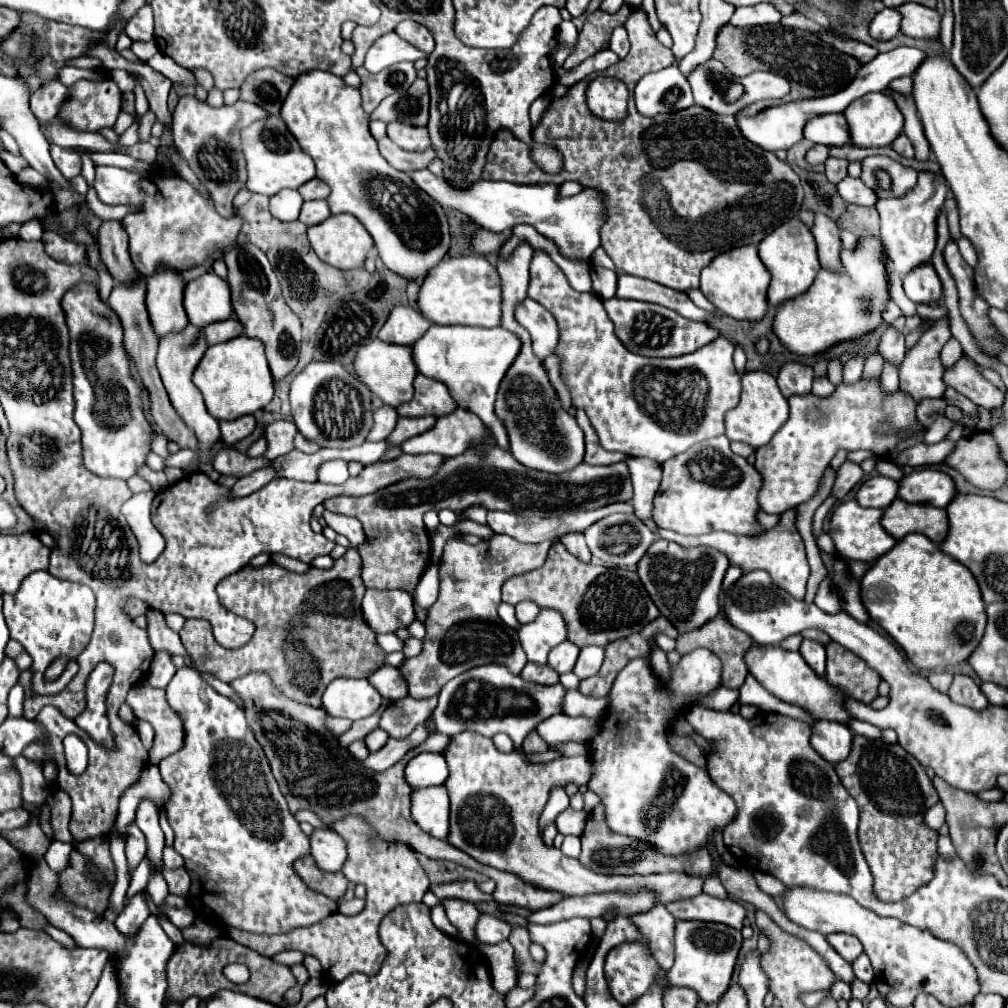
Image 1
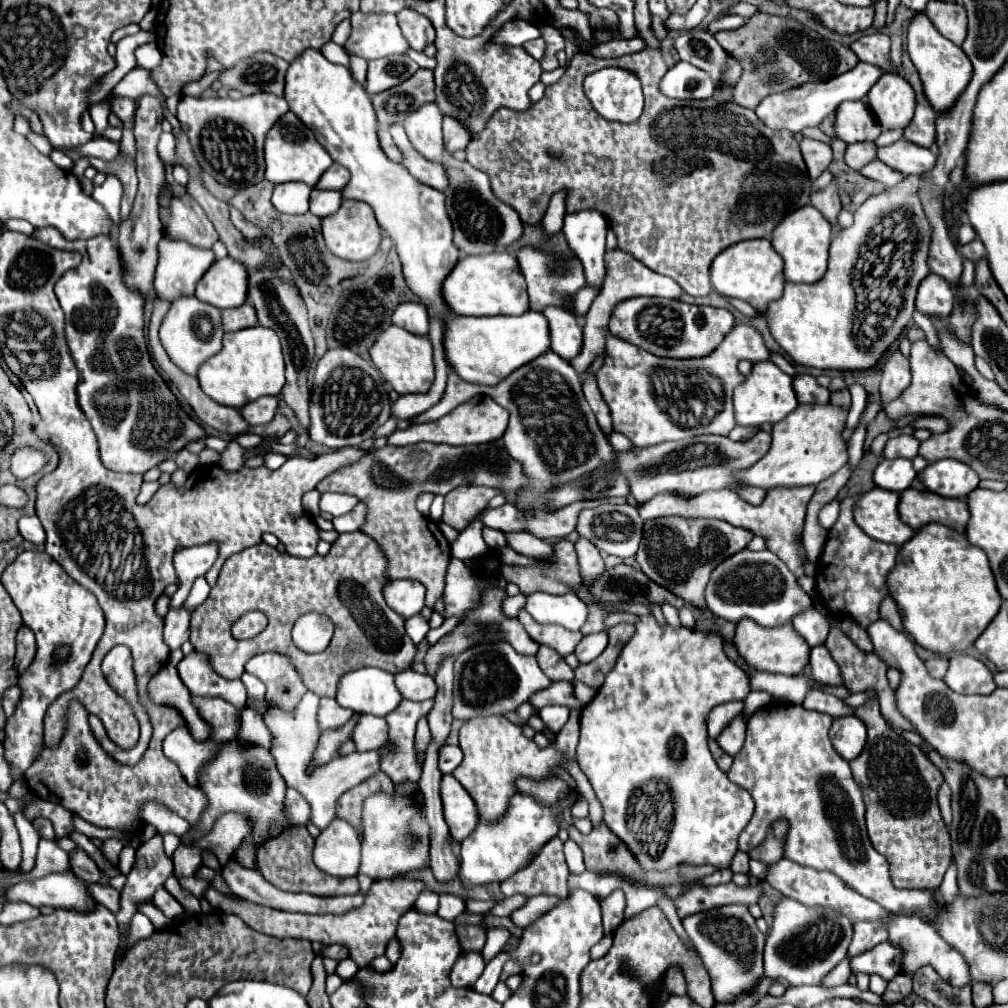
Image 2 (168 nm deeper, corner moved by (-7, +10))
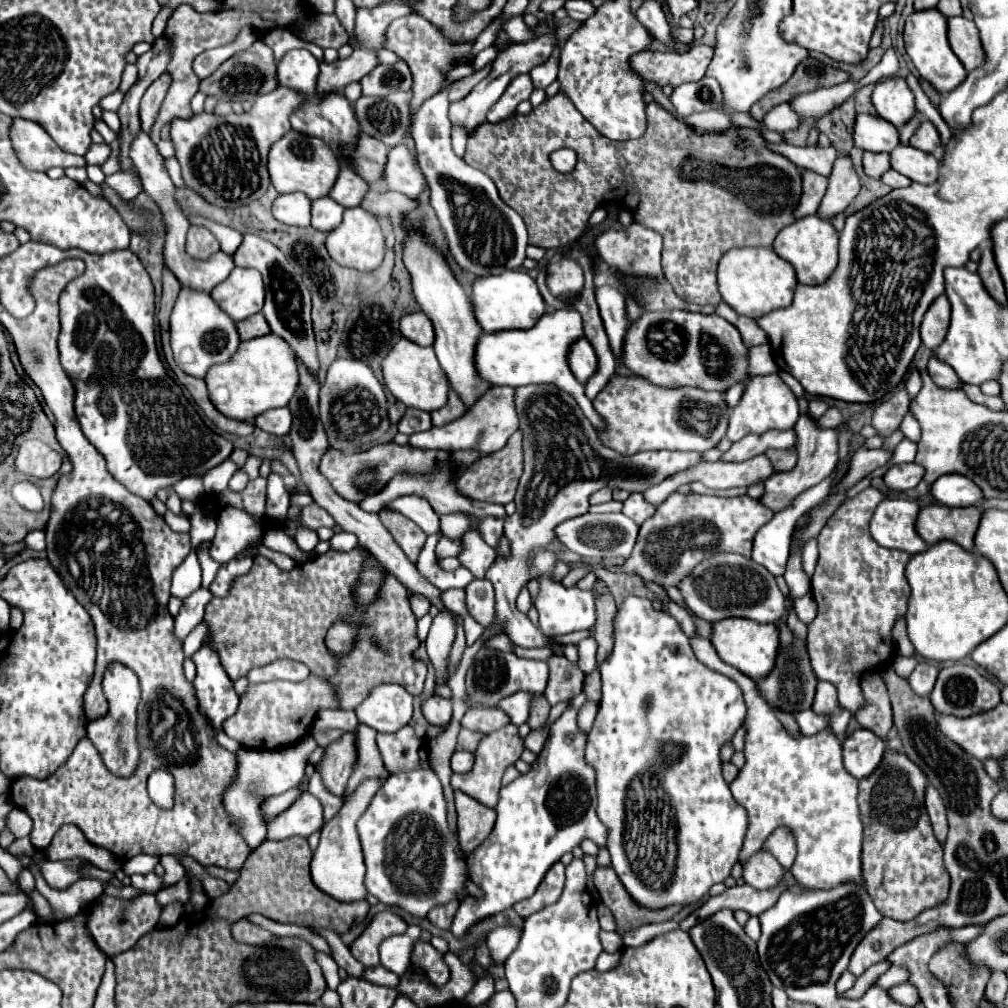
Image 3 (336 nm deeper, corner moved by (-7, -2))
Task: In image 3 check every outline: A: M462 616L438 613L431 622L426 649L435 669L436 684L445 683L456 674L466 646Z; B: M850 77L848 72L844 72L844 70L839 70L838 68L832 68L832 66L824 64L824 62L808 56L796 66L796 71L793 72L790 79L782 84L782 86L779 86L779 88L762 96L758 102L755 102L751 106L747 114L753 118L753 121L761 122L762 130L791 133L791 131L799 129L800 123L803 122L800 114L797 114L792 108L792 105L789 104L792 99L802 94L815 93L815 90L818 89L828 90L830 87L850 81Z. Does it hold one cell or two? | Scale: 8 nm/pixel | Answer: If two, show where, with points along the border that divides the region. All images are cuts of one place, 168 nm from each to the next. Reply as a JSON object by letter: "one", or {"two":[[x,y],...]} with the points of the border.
{"A":{"two":[[453,614],[454,636],[447,655],[447,678]]},"B":{"two":[[789,102],[784,101],[772,107],[761,118],[761,121]]}}

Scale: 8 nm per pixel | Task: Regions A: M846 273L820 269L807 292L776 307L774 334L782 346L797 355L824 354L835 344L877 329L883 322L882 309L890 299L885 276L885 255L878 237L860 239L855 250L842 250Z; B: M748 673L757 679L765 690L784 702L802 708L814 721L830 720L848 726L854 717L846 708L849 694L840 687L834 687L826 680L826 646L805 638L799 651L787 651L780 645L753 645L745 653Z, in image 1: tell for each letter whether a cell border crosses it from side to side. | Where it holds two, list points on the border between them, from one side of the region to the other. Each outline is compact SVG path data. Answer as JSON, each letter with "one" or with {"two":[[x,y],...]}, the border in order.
{"A":"one","B":{"two":[[799,651],[804,661],[816,673],[825,675]]}}

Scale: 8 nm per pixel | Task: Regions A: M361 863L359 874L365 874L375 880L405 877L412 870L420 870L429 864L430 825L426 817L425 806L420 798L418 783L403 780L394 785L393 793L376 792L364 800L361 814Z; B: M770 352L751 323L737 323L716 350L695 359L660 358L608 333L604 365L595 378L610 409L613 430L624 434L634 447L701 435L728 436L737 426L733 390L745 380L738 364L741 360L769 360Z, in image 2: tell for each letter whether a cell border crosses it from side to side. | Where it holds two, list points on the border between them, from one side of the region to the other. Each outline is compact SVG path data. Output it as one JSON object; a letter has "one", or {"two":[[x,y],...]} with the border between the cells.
{"A":"one","B":"one"}

